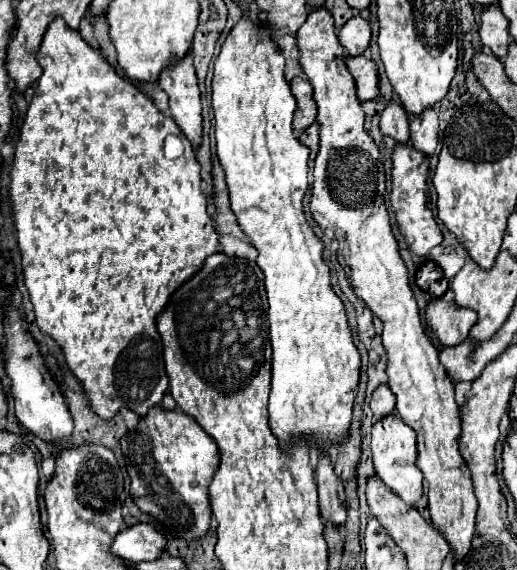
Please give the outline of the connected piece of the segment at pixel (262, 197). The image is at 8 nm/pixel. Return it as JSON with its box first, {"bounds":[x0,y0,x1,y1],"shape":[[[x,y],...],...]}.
{"bounds":[212,16,360,448],"shape":[[[244,16],[226,34],[214,62],[212,108],[216,120],[216,154],[226,174],[230,208],[242,232],[258,250],[256,264],[264,272],[268,294],[268,322],[272,344],[272,392],[270,428],[286,448],[292,436],[310,438],[322,448],[328,440],[338,442],[346,436],[352,418],[352,390],[358,386],[360,354],[352,342],[348,316],[342,300],[330,284],[330,268],[322,256],[324,242],[314,234],[304,216],[304,196],[308,192],[308,148],[300,144],[292,130],[296,100],[284,78],[284,56],[272,40],[272,24]]]}

